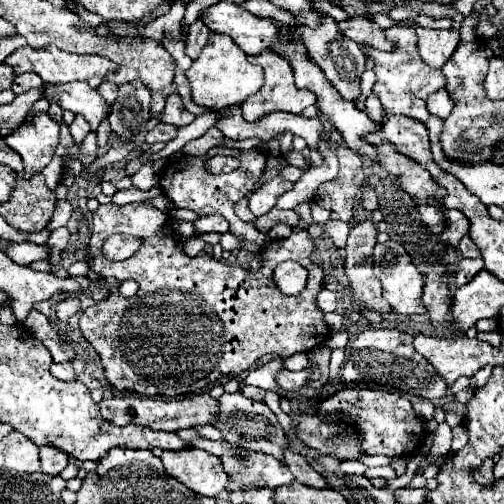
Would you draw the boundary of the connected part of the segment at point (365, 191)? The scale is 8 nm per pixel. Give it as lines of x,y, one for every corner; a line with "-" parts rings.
362,187
362,191
360,191
360,203
368,211
378,209
378,199
376,199
376,193
374,193
372,187

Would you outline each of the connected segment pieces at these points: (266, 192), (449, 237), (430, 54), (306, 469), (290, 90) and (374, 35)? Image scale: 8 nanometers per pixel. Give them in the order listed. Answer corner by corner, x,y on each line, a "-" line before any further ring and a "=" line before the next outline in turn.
274,177
272,181
268,181
266,185
262,185
258,191
254,191
252,195
250,195
250,211
258,217
258,215
264,215
264,213
268,213
274,205
276,205
276,199
282,195
282,193
286,193
286,191
290,191
294,187
294,183
292,181
286,181
284,177
=
448,209
448,211
444,213
444,217
446,217
448,227
446,227
446,233
444,233
442,239
444,239
446,245
456,247
458,241
468,233
470,221
468,221
468,217
464,217
462,211
458,211
458,209
=
416,27
418,33
418,51
426,65
442,67
458,45
458,31
456,29
424,29
=
286,451
284,453
284,463
288,465
290,473
296,477
296,481
308,485
308,487
316,487
316,489
332,489
330,483
312,469
312,465
302,457
302,455
296,455
292,451
=
262,51
260,55
256,57
250,57
252,63
260,65
264,69
264,85
260,87
258,93
254,93
252,97
248,97
244,103
242,103
242,115
246,121
254,123
258,119
262,119
264,115
272,113
272,111
288,111
288,113
302,113
308,105
314,105
316,103
316,97
314,93
306,91
306,89
298,89
294,85
294,71
292,71
292,65
282,59
280,55
272,53
272,51
=
350,17
340,23
340,29
344,31
344,35
354,39
356,43
372,45
372,47
384,49
384,51
390,51
394,47
394,43
384,37
384,31
364,17

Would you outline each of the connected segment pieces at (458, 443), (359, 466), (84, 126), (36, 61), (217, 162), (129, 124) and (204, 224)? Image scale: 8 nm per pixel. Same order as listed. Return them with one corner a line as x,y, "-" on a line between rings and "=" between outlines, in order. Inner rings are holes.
458,425
458,427
454,427
452,429
452,433
454,433
454,439
452,439
452,451
460,451
464,445
466,445
466,431
464,431
464,427
462,425
=
358,460
342,461
339,468
342,472
350,475
363,475
366,470
366,466
=
76,115
76,121
70,125
70,133
74,137
74,143
80,145
86,139
86,135
90,133
90,127
88,127
88,123
84,119
80,119
80,115
=
48,45
44,49
32,49
32,47
20,47
16,49
12,55
8,55
4,59
6,65
10,65
14,69
16,75
22,75
26,71
36,73
42,77
42,81
46,85
64,85
64,83
72,83
72,81
88,81
90,77
102,77
106,79
110,73
114,73
118,69
116,63
100,57
100,55
78,55
78,53
64,53
60,49
56,49
54,45
=
212,157
208,161
208,171
232,171
236,169
236,159
230,159
230,157
=
132,81
120,85
118,99
108,115
112,133
116,133
120,143
142,143
146,123
150,121
150,101
152,95
144,83
=
220,215
198,217
192,225
196,231
228,231
228,223

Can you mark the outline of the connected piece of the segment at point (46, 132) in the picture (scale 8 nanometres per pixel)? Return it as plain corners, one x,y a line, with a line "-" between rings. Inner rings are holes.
36,113
32,123
22,123
4,141
10,149
20,153
24,161
24,179
30,179
52,161
58,147
60,125
46,113

